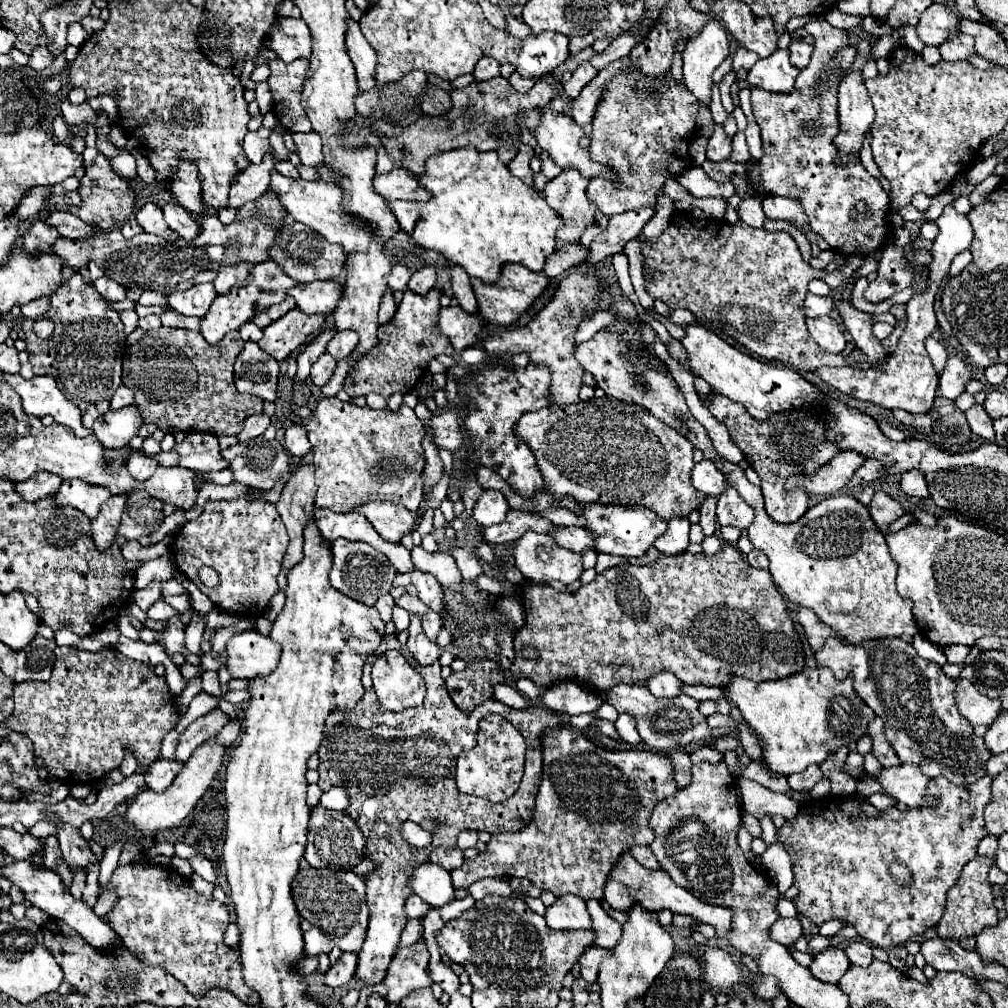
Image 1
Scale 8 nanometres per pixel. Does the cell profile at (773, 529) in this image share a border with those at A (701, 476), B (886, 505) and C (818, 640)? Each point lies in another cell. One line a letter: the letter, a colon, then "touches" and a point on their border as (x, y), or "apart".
A: touches (718, 469)
B: touches (872, 519)
C: touches (820, 619)

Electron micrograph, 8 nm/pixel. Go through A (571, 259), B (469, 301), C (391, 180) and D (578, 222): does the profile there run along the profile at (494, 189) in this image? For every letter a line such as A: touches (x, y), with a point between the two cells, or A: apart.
A: touches (549, 256)
B: touches (463, 269)
C: touches (415, 200)
D: touches (558, 214)

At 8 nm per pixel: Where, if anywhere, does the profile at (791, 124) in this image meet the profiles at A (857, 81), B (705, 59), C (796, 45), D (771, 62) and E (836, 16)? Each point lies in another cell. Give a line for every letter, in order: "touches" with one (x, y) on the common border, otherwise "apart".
A: touches (839, 128)
B: apart
C: touches (813, 46)
D: touches (778, 92)
E: touches (835, 26)

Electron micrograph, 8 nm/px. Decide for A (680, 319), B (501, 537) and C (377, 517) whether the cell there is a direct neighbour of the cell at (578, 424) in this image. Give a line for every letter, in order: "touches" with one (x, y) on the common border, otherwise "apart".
A: apart
B: touches (522, 510)
C: apart

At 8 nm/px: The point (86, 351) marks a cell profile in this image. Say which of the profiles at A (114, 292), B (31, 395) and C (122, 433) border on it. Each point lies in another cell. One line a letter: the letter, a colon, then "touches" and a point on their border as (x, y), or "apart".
A: touches (99, 294)
B: touches (66, 398)
C: touches (99, 416)

